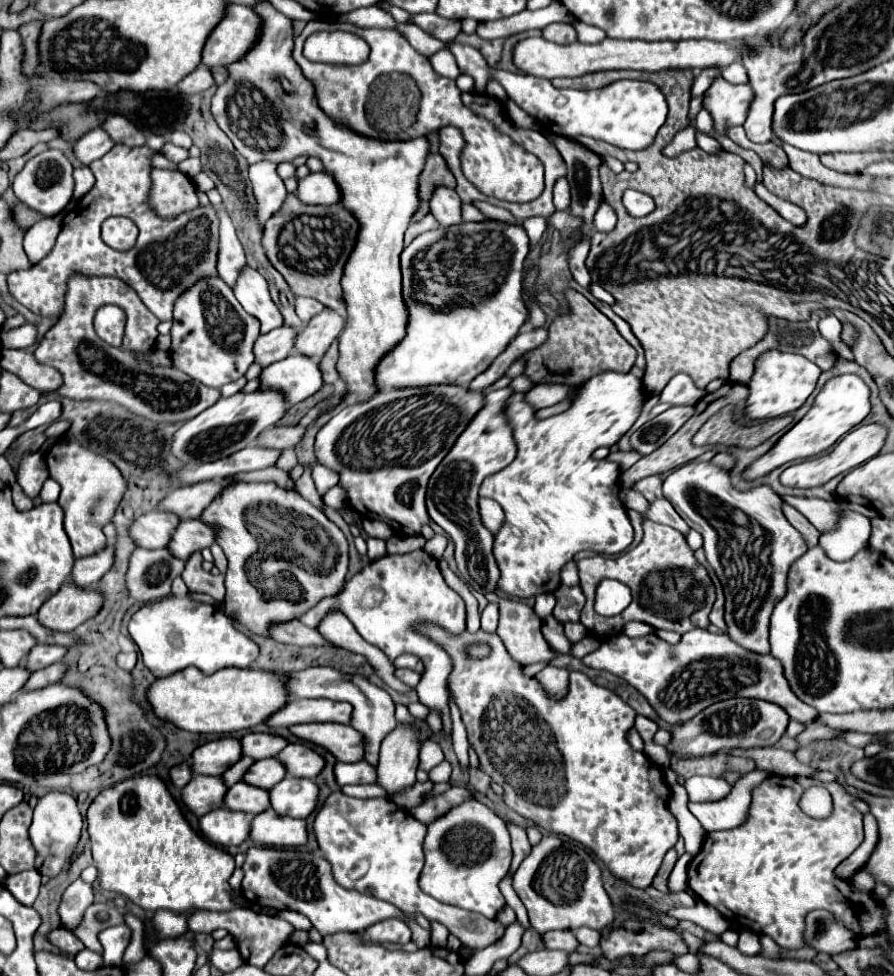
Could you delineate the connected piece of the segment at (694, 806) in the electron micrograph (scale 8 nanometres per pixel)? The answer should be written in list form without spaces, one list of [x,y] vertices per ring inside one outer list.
[[[751,771],[737,779],[733,791],[723,799],[715,803],[689,803],[691,813],[699,819],[703,829],[707,833],[721,831],[721,829],[733,829],[741,825],[747,819],[747,809],[751,805],[751,791],[755,785],[759,785],[769,771]]]

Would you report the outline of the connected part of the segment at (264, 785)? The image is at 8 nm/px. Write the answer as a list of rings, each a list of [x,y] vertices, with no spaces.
[[[269,757],[255,761],[251,769],[247,769],[247,773],[243,775],[243,783],[255,785],[259,789],[271,789],[271,785],[277,785],[285,777],[285,773],[287,771],[277,761],[277,757]]]

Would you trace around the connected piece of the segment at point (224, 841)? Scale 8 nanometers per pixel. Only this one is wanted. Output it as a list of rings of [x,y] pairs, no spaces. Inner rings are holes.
[[[223,807],[199,817],[199,829],[217,847],[237,847],[249,837],[251,819],[253,815]]]

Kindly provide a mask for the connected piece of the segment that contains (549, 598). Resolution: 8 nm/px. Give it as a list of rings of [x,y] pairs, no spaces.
[[[543,593],[543,595],[539,595],[539,597],[537,597],[535,613],[537,613],[541,619],[545,619],[545,617],[549,617],[549,615],[551,615],[553,607],[555,607],[555,597],[553,597],[551,593]]]

